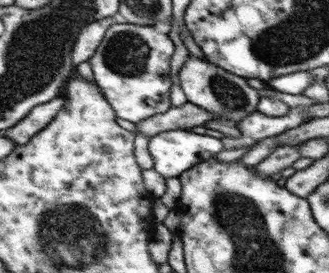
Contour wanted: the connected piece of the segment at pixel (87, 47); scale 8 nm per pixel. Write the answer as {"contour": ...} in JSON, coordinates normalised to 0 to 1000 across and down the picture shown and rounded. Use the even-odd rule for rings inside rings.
{"contour":[[[343,62],[310,66],[255,95],[225,147],[216,205],[222,234],[267,223],[319,132],[322,110],[350,88]]]}

